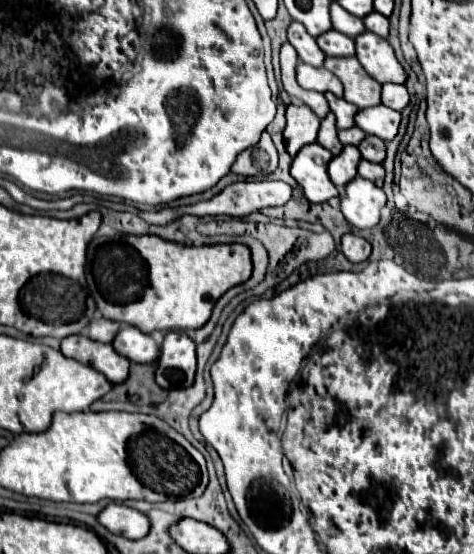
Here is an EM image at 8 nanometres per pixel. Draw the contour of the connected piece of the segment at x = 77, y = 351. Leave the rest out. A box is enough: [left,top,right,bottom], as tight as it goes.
[61,334,129,384]

